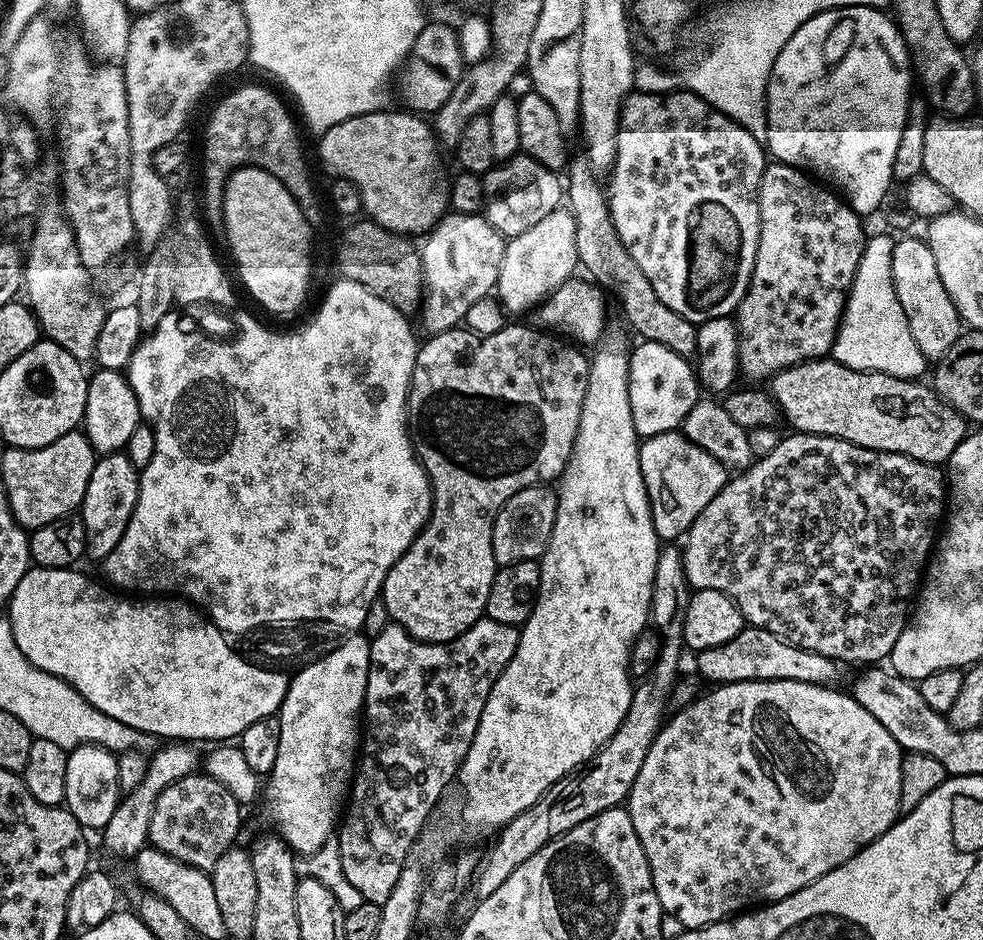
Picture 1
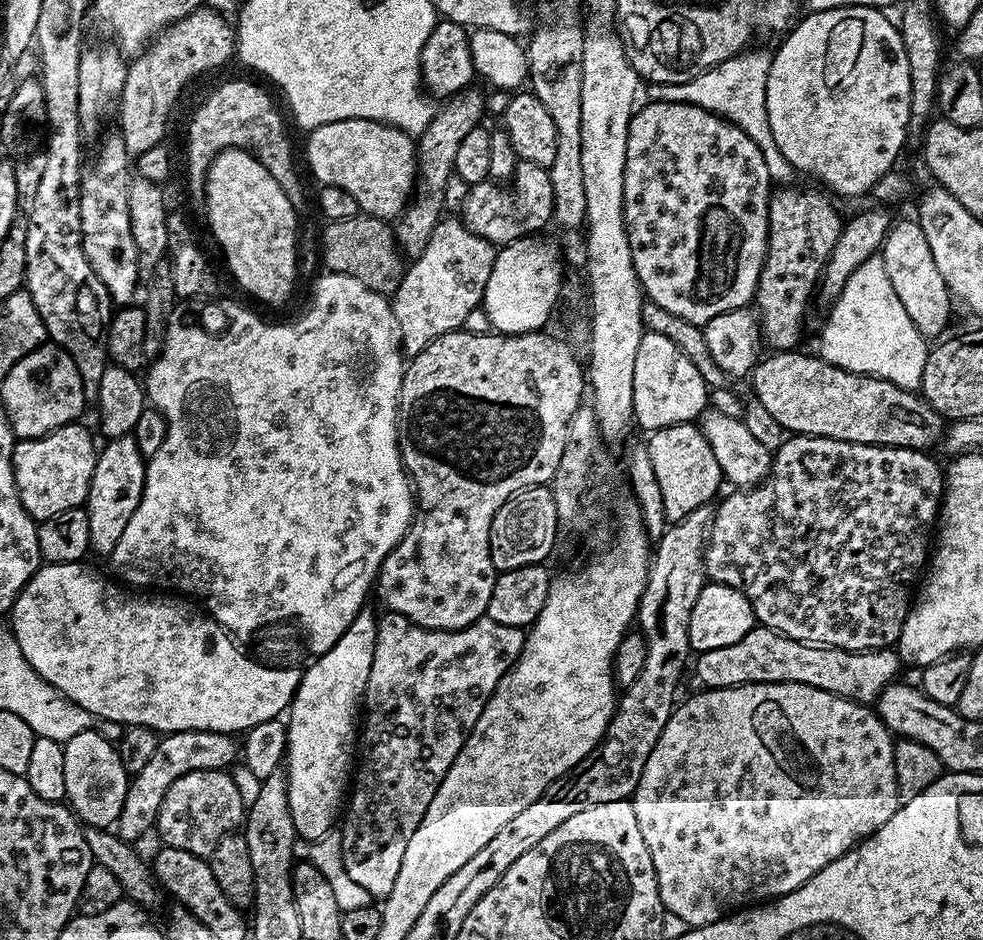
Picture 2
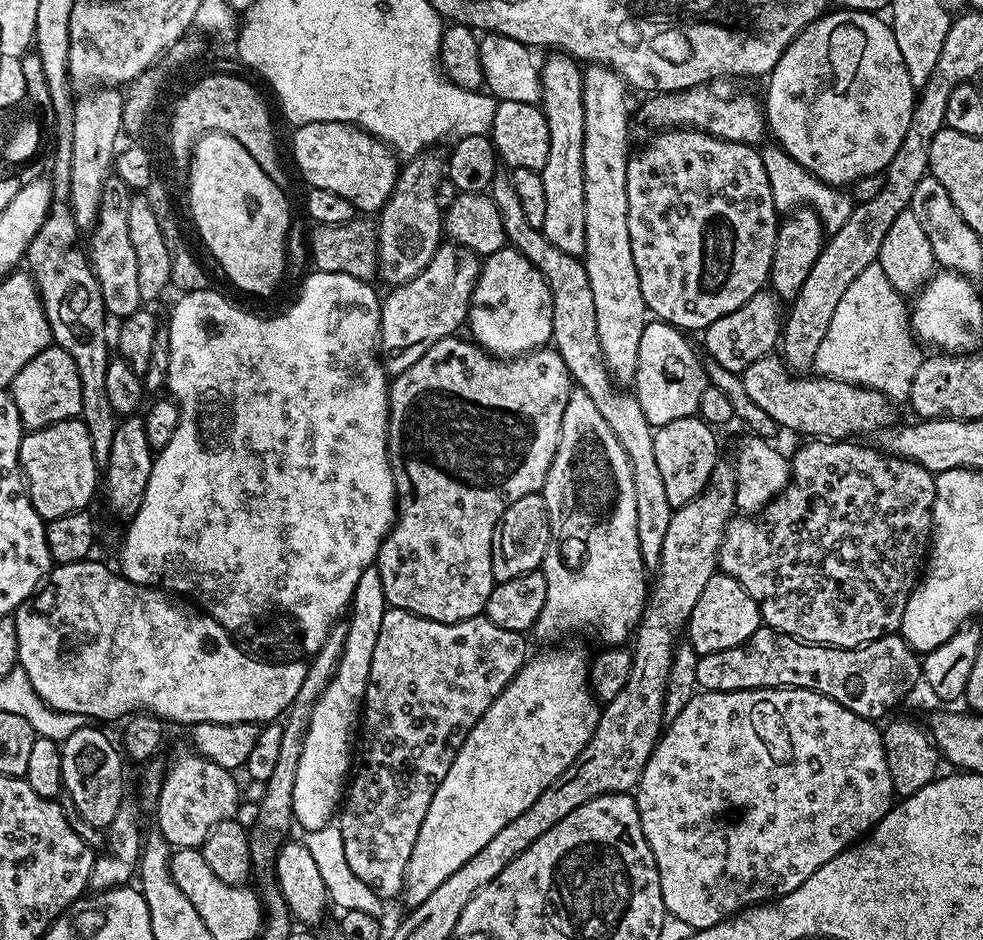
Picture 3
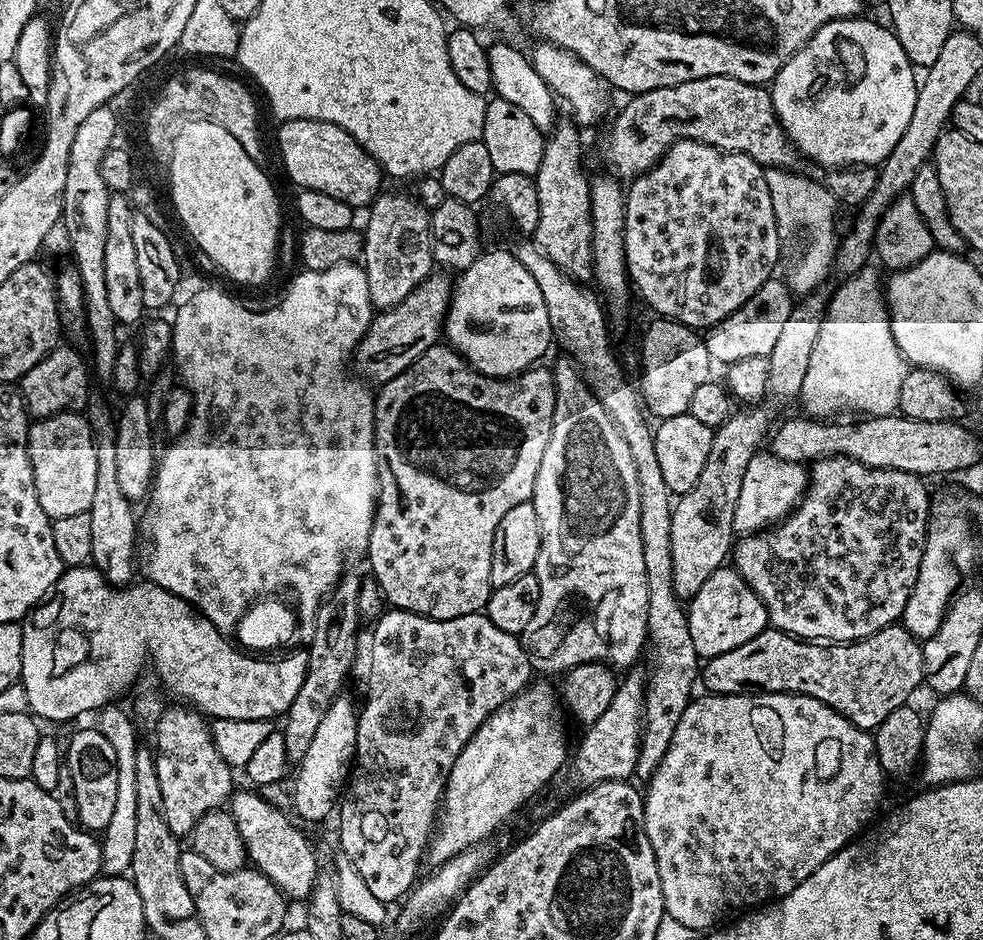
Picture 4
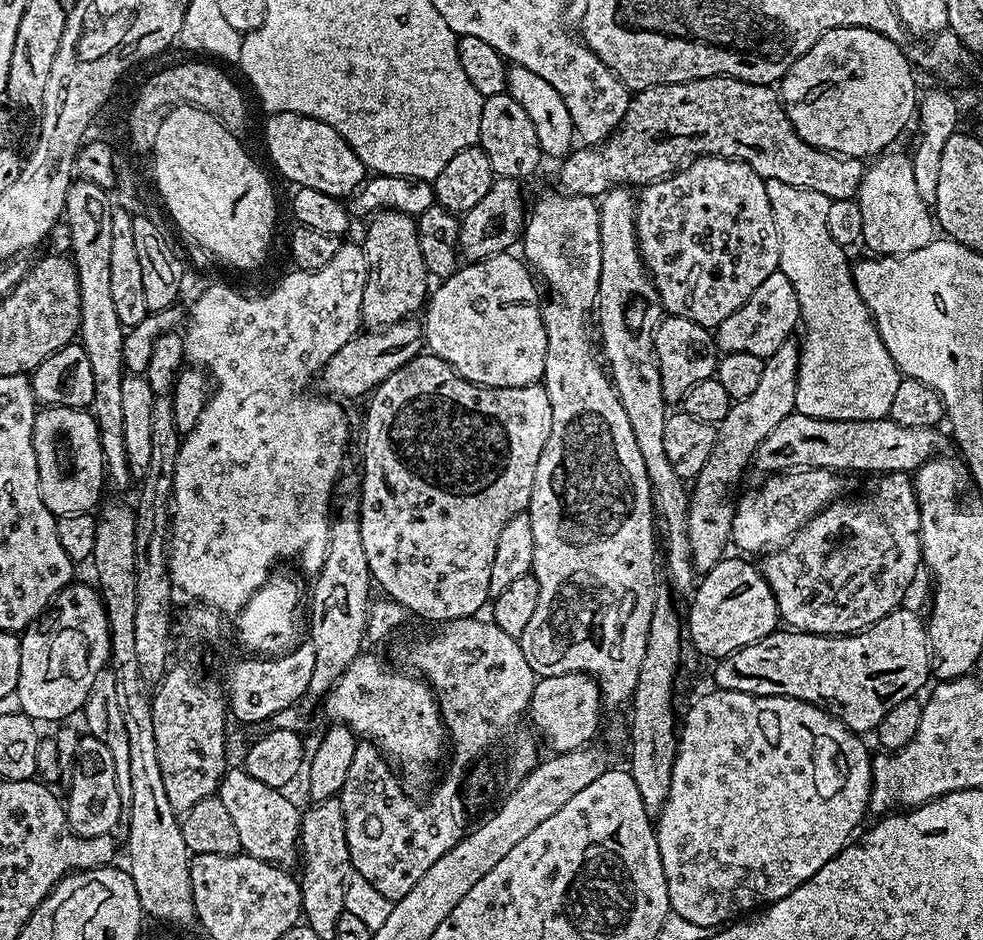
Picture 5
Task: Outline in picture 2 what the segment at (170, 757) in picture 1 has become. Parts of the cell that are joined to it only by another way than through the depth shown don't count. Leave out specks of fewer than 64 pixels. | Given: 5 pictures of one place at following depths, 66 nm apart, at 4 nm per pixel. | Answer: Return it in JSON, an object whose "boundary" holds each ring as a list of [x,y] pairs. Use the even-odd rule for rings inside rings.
{"boundary":[[[182,730],[161,735],[147,765],[129,779],[126,802],[122,802],[122,810],[114,825],[121,839],[137,842],[155,829],[158,810],[162,810],[162,798],[166,798],[166,790],[170,790],[170,786],[174,786],[182,774],[190,774],[194,770],[224,770],[231,767],[238,758],[238,744],[233,740],[229,733],[202,730]]]}

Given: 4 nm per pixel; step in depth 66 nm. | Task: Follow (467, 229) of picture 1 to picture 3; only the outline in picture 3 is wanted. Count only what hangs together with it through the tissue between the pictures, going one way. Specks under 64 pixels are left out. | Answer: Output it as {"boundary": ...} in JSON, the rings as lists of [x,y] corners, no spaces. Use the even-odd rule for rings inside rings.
{"boundary":[[[451,242],[441,243],[440,249],[430,258],[426,270],[422,270],[410,282],[393,287],[380,306],[380,339],[378,355],[385,372],[404,372],[434,342],[459,333],[465,327],[468,307],[472,304],[472,291],[480,276],[481,257],[469,248]]]}

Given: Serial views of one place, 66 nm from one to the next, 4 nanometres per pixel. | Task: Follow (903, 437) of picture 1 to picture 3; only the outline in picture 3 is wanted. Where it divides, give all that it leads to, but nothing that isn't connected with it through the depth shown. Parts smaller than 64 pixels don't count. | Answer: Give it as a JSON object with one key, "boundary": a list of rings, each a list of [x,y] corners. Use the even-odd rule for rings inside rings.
{"boundary":[[[769,354],[750,362],[742,373],[750,399],[781,428],[801,432],[804,438],[823,438],[837,442],[864,438],[867,432],[879,434],[897,423],[893,401],[873,388],[863,388],[845,380],[832,380],[819,374],[790,374],[779,355]]]}

